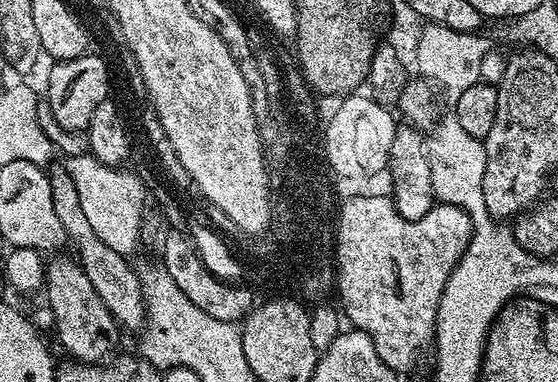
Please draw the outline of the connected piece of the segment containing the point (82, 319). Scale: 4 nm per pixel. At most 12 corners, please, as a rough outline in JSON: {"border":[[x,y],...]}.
{"border":[[74,257],[45,262],[60,344],[98,364],[117,323]]}

